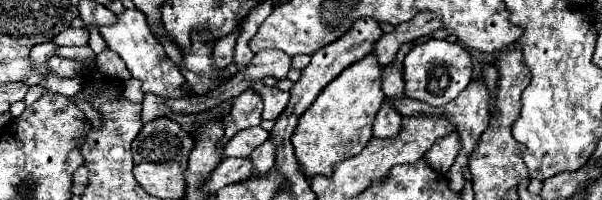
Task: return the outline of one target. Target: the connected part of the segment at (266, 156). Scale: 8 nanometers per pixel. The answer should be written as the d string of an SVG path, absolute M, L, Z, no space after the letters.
M267 139L263 145L259 145L253 153L253 165L255 165L255 173L265 173L275 165L275 143L271 139Z

